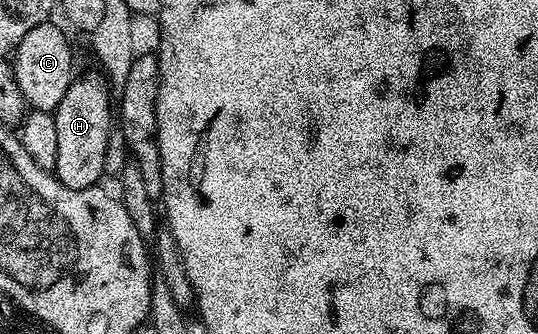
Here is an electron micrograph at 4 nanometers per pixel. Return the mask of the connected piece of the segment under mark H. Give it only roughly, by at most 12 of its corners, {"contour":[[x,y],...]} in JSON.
{"contour":[[78,76],[54,109],[63,187],[92,189],[115,125],[110,85]]}

